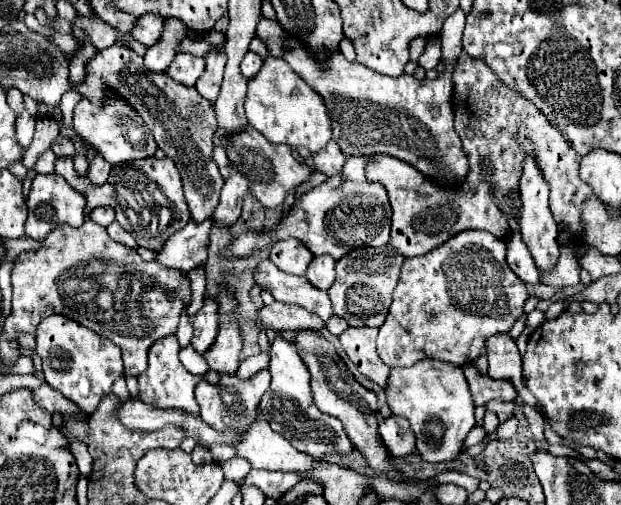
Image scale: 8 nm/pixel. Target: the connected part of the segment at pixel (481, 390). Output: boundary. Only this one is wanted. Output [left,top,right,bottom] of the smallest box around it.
[462,364,517,406]

